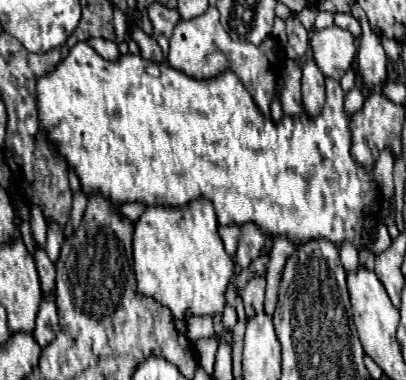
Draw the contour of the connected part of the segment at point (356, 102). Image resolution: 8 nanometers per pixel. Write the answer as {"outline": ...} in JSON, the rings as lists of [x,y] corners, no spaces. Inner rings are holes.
{"outline":[[[354,87],[345,96],[344,110],[347,114],[354,114],[362,108],[365,99],[366,97],[362,91],[358,87]]]}

